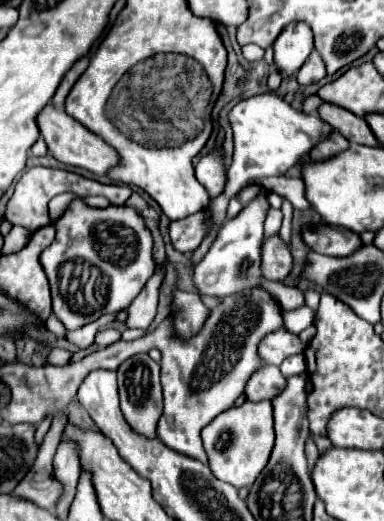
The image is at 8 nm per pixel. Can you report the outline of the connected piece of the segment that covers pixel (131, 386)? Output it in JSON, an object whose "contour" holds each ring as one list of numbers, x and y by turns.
{"contour":[[134,355,126,359,118,371,118,391,120,391,120,409,132,431,144,435,146,439,156,439,156,425,162,415,162,385,154,383,154,373,158,375,160,367,154,367,154,361,148,355]]}

